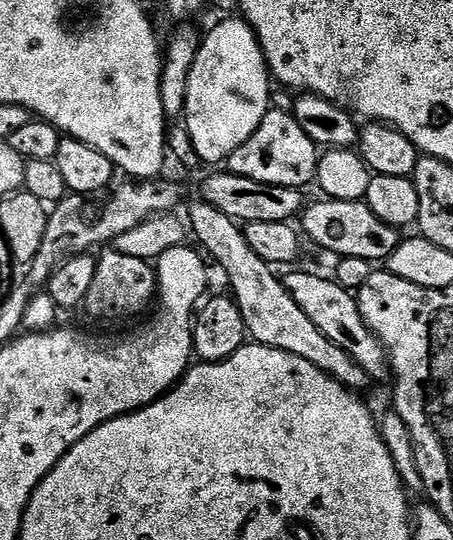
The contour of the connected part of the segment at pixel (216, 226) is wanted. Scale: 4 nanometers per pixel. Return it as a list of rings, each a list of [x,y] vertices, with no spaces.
[[[197,201],[189,209],[188,219],[191,234],[192,231],[196,234],[197,241],[201,243],[199,246],[206,252],[207,258],[224,270],[224,275],[232,286],[231,294],[244,318],[248,335],[255,342],[261,343],[263,347],[294,353],[310,361],[315,367],[325,371],[330,378],[337,379],[349,389],[360,389],[356,387],[369,385],[370,378],[367,372],[315,327],[314,321],[310,321],[310,317],[302,313],[302,309],[284,288],[281,276],[276,276],[270,264],[262,261],[262,257],[258,257],[258,253],[250,249],[241,224],[226,217],[226,213],[222,213],[214,205],[203,201]]]

